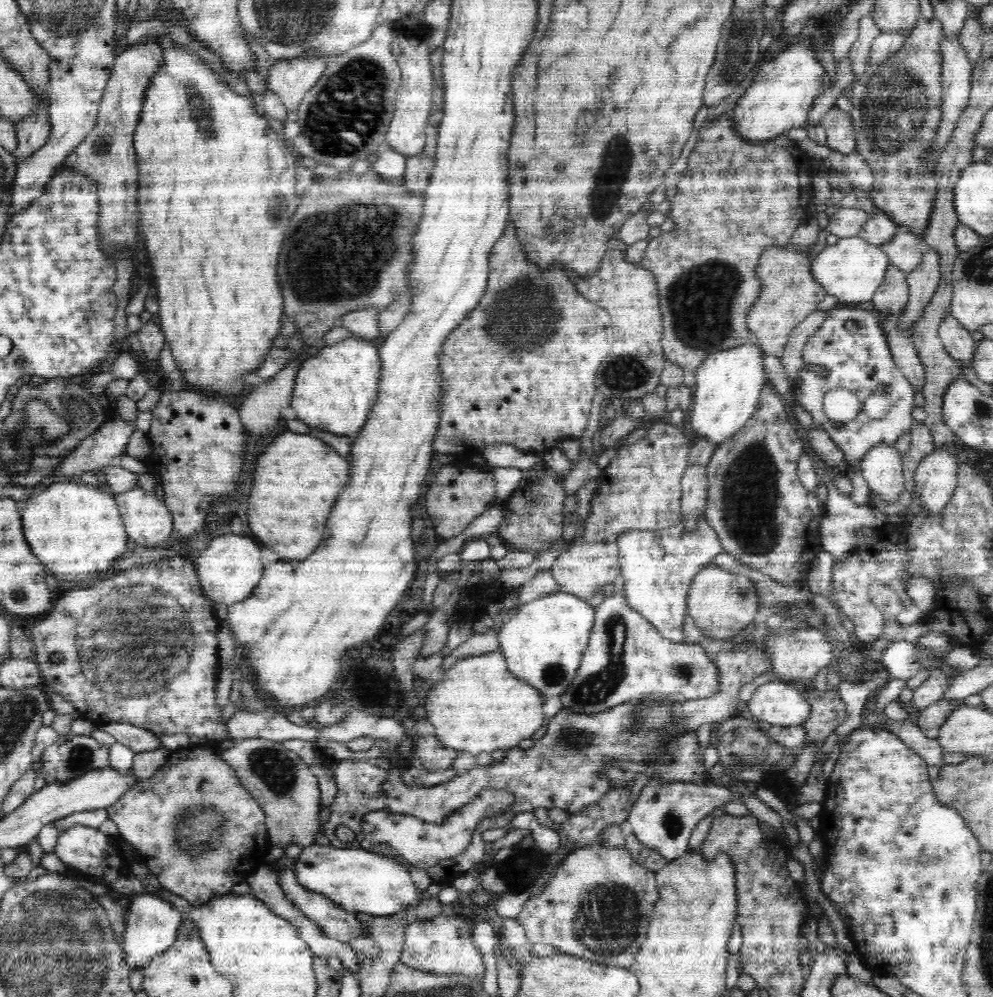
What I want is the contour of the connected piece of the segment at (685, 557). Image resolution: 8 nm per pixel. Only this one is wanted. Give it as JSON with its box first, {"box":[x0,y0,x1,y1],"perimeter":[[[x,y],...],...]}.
{"box":[617,515,723,642],"perimeter":[[[704,515],[694,530],[685,532],[683,521],[673,527],[653,530],[627,530],[617,538],[620,572],[624,579],[622,594],[628,605],[644,616],[665,639],[684,642],[684,616],[688,591],[696,574],[723,550],[718,535]]]}

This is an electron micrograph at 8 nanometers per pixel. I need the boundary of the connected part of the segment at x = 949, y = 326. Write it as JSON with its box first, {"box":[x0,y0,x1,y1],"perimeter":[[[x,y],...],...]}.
{"box":[939,310,977,366],"perimeter":[[[948,310],[948,314],[946,314],[946,318],[940,322],[939,337],[941,338],[942,344],[944,345],[946,352],[961,366],[972,365],[972,356],[974,356],[974,348],[976,348],[977,341],[972,339],[970,333],[971,331],[966,330],[951,315],[950,310]]]}

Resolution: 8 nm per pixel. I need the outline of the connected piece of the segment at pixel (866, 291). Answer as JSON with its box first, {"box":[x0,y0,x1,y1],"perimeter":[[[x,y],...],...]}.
{"box":[811,235,890,306],"perimeter":[[[856,235],[841,238],[834,246],[826,246],[811,262],[811,273],[827,294],[835,296],[842,305],[854,306],[872,300],[884,279],[888,265],[890,260],[886,253]]]}

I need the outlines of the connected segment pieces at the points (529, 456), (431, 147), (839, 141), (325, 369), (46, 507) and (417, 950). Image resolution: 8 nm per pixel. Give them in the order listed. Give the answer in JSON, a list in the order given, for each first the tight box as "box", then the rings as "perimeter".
[{"box":[480,444,542,472],"perimeter":[[[497,444],[482,448],[480,457],[492,466],[519,468],[526,472],[534,464],[542,462],[540,454],[528,449],[516,448],[509,444]]]},{"box":[404,125,438,194],"perimeter":[[[431,125],[426,127],[426,147],[419,155],[407,157],[404,186],[408,192],[424,194],[424,188],[430,181],[434,170],[435,154],[438,147],[438,128]]]},{"box":[819,106,856,154],"perimeter":[[[834,106],[822,118],[819,125],[827,135],[827,146],[831,151],[852,154],[856,151],[856,135],[852,127],[852,119],[847,112]]]},{"box":[290,336,380,439],"perimeter":[[[352,336],[320,348],[318,356],[306,359],[295,376],[290,405],[296,418],[312,428],[354,439],[376,402],[380,371],[378,348],[368,339]]]},{"box":[22,480,129,581],"perimeter":[[[78,480],[50,482],[33,494],[22,512],[22,526],[32,552],[60,581],[104,578],[106,570],[128,551],[129,536],[114,495]]]},{"box":[400,914,485,980],"perimeter":[[[456,914],[412,921],[406,926],[400,961],[412,970],[434,974],[461,974],[472,980],[482,980],[485,975],[481,958],[479,949],[473,944],[472,928],[468,928],[468,924]]]}]

